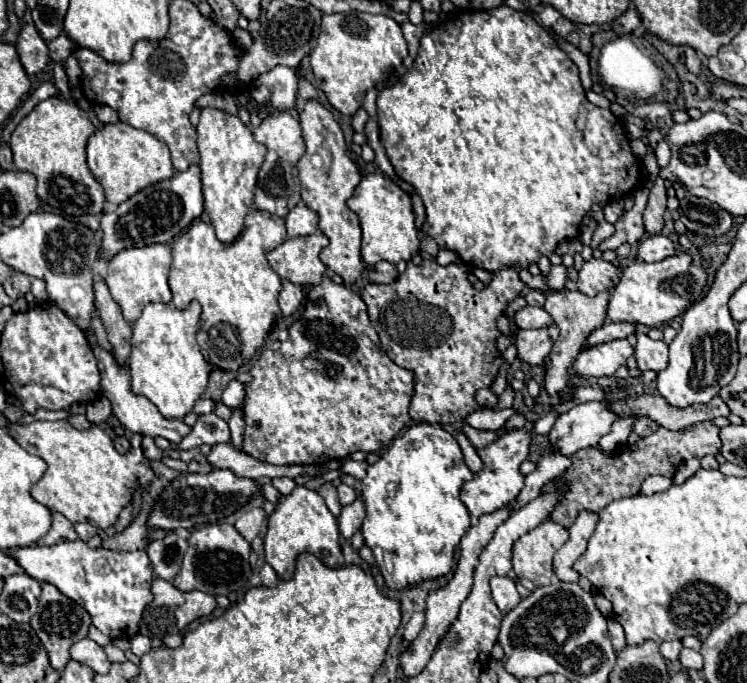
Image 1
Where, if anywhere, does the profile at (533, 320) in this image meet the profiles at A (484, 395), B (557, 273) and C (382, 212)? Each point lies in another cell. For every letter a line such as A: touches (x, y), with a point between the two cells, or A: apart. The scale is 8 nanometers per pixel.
A: apart
B: apart
C: apart

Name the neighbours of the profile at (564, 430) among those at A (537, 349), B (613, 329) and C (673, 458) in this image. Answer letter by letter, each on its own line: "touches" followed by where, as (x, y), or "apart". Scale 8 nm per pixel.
A: apart
B: apart
C: touches (582, 448)

